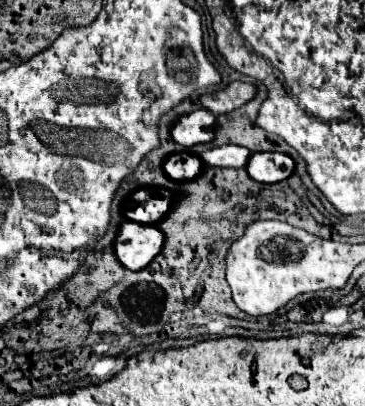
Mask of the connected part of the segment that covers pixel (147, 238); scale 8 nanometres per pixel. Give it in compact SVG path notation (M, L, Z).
M123 223L115 241L115 253L123 267L131 271L145 269L163 249L165 235L157 225Z

